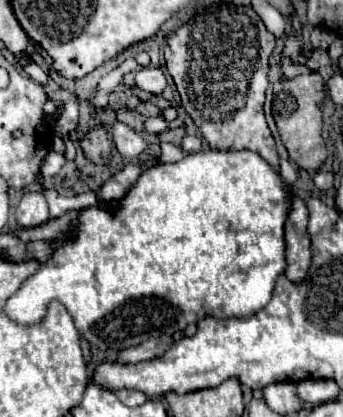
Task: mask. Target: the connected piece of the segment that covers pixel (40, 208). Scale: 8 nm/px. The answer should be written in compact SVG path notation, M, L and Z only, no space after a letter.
M28 192L16 206L16 220L20 226L38 226L48 220L48 202L42 192Z

